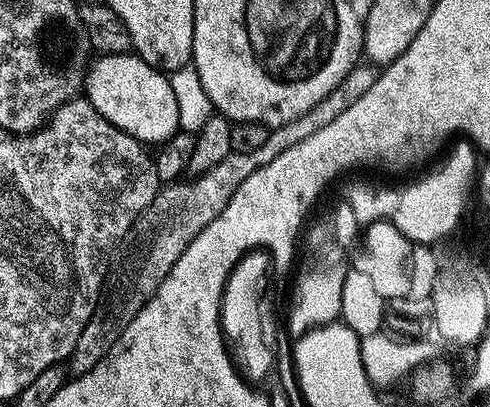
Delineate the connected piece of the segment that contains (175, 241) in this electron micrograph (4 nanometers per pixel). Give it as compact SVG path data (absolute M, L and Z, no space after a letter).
M358 63L357 67L349 71L347 78L343 78L343 82L339 82L339 86L335 86L335 90L327 94L327 98L323 98L323 102L315 102L315 106L311 106L307 114L299 114L295 122L287 122L272 129L263 146L246 152L231 151L206 173L186 179L186 184L166 183L158 191L151 206L147 206L147 210L134 222L131 230L127 230L127 234L115 249L115 255L108 261L107 275L103 280L103 291L98 306L91 314L87 326L83 326L79 342L75 342L75 350L71 357L71 365L73 364L74 368L72 371L80 374L91 370L107 355L111 346L119 342L119 334L127 330L127 326L137 317L139 310L143 310L143 306L155 294L155 290L159 290L163 278L167 278L171 266L179 262L183 250L187 250L193 239L204 228L211 226L211 222L215 222L215 218L219 218L223 210L227 210L227 202L231 202L235 190L239 190L239 186L243 186L243 182L247 182L247 178L251 178L251 174L255 174L259 166L275 162L279 154L291 150L291 146L299 146L303 138L311 138L311 134L323 130L323 126L335 122L335 118L339 118L339 114L343 114L347 106L359 102L359 98L363 98L363 94L367 94L367 90L375 86L378 75L378 69L372 63Z

